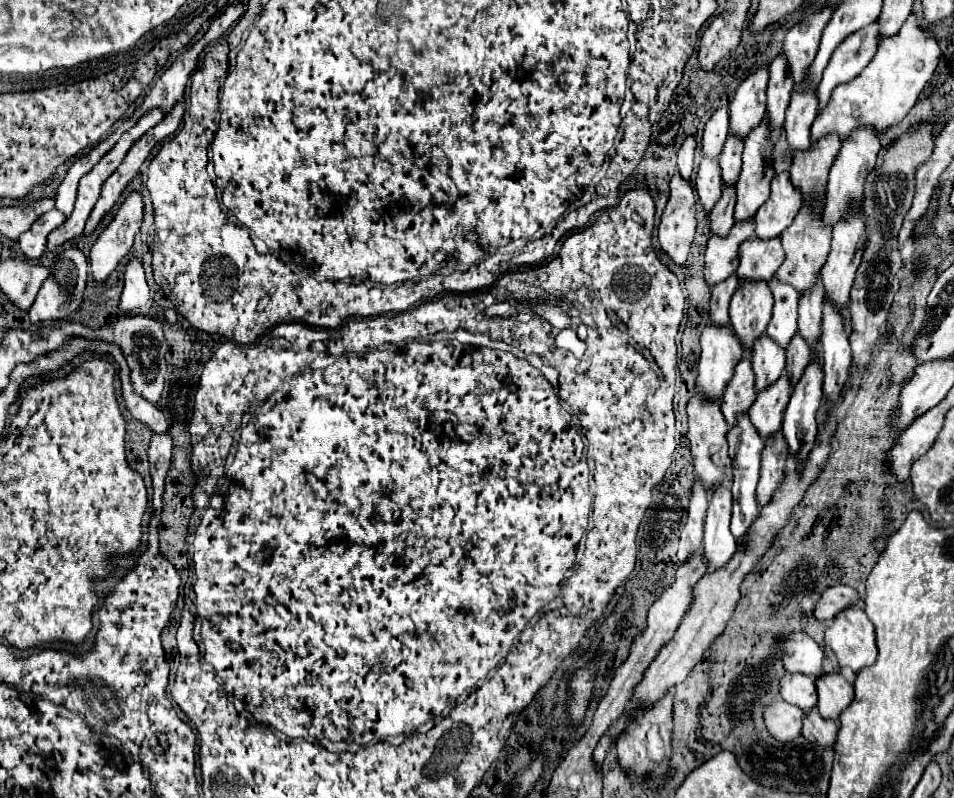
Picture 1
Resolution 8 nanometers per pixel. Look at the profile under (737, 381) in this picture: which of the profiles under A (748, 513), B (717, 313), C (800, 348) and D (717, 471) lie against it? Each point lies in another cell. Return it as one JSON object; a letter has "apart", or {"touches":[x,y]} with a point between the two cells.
{"A":{"touches":[736,417]},"B":"apart","C":"apart","D":{"touches":[723,415]}}

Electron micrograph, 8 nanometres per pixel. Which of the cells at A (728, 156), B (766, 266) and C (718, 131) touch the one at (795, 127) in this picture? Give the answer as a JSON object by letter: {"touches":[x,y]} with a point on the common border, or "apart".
{"A":"apart","B":"apart","C":"apart"}

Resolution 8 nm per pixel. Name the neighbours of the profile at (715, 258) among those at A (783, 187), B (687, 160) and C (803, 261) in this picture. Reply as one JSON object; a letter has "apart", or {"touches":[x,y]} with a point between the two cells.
{"A":{"touches":[755,226]},"B":"apart","C":"apart"}

